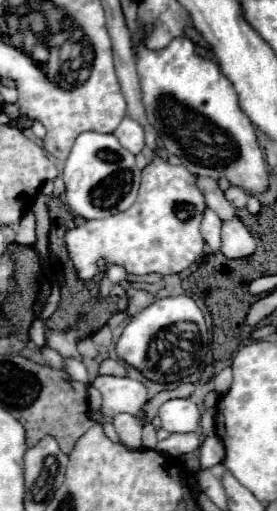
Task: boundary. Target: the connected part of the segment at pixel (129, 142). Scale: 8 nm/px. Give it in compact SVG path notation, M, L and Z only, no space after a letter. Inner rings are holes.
M124 119L116 127L114 135L116 135L116 139L120 139L122 147L126 147L128 151L132 151L134 155L138 155L144 149L144 129L134 119Z

